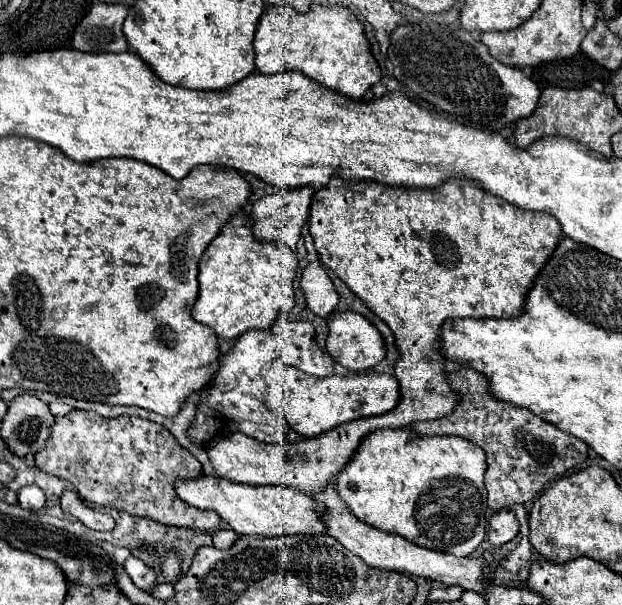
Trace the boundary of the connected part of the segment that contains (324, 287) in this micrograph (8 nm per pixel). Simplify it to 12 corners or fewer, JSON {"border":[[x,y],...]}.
{"border":[[310,263],[300,279],[306,305],[328,317],[338,293],[320,267]]}

